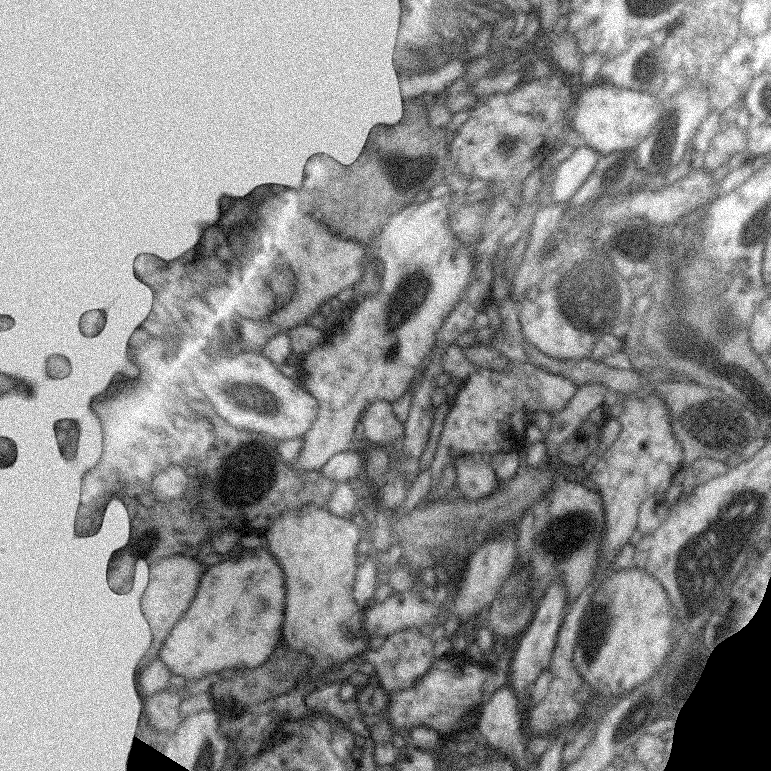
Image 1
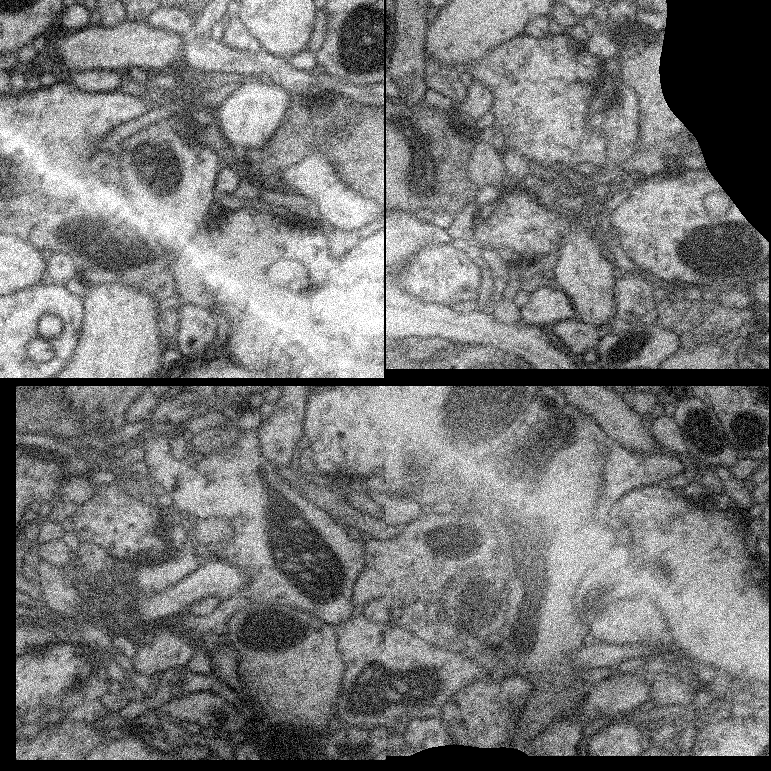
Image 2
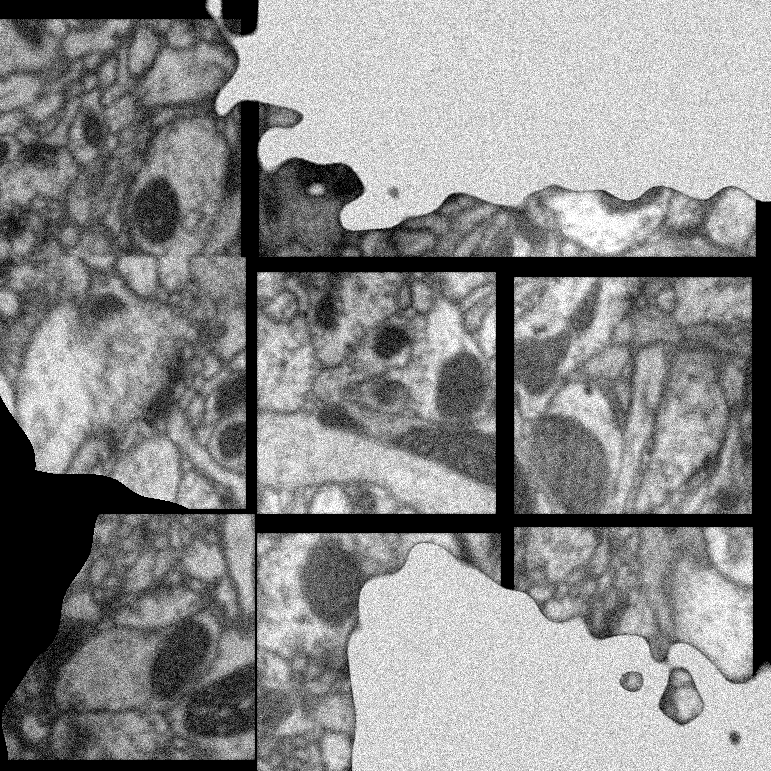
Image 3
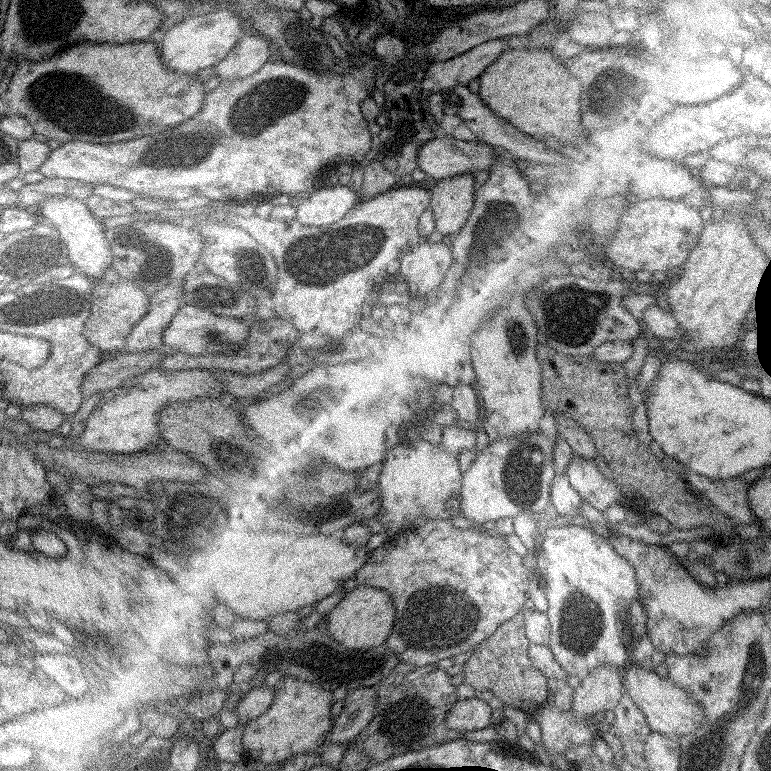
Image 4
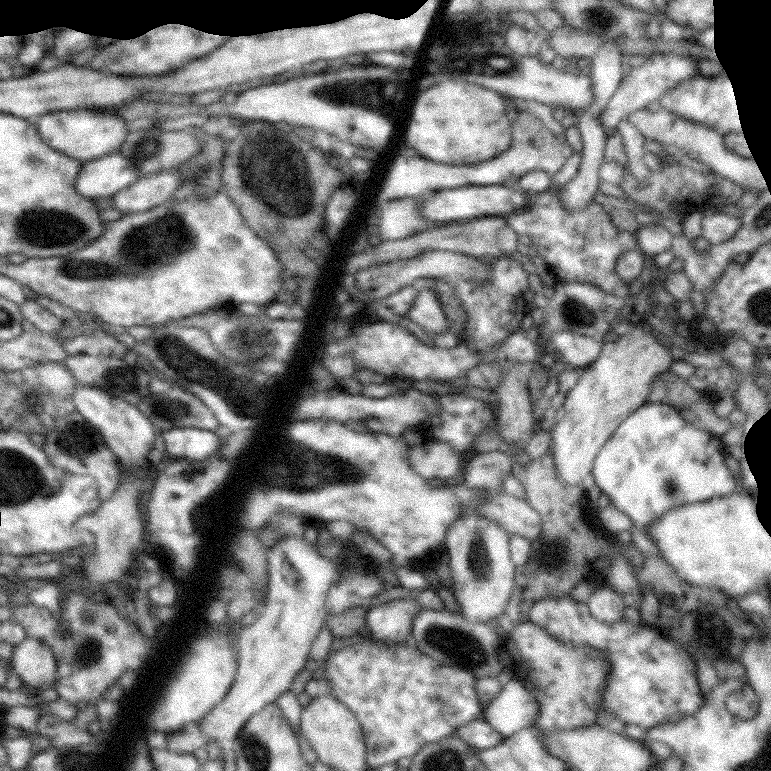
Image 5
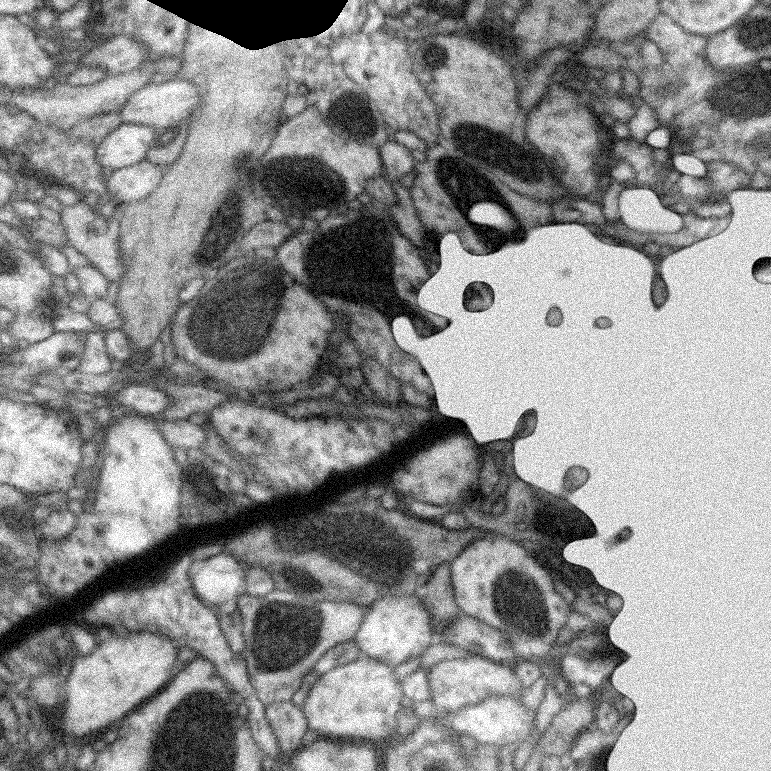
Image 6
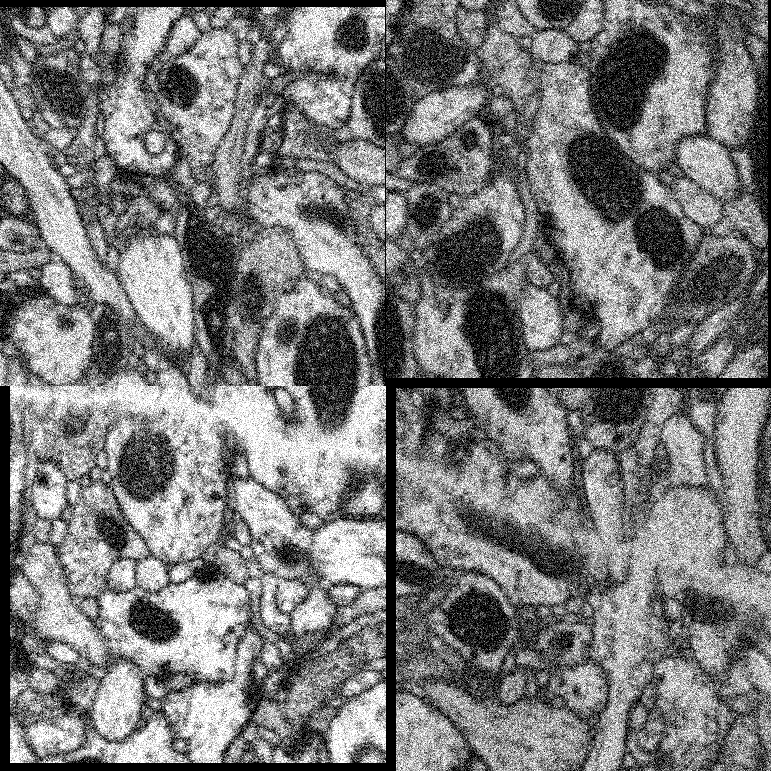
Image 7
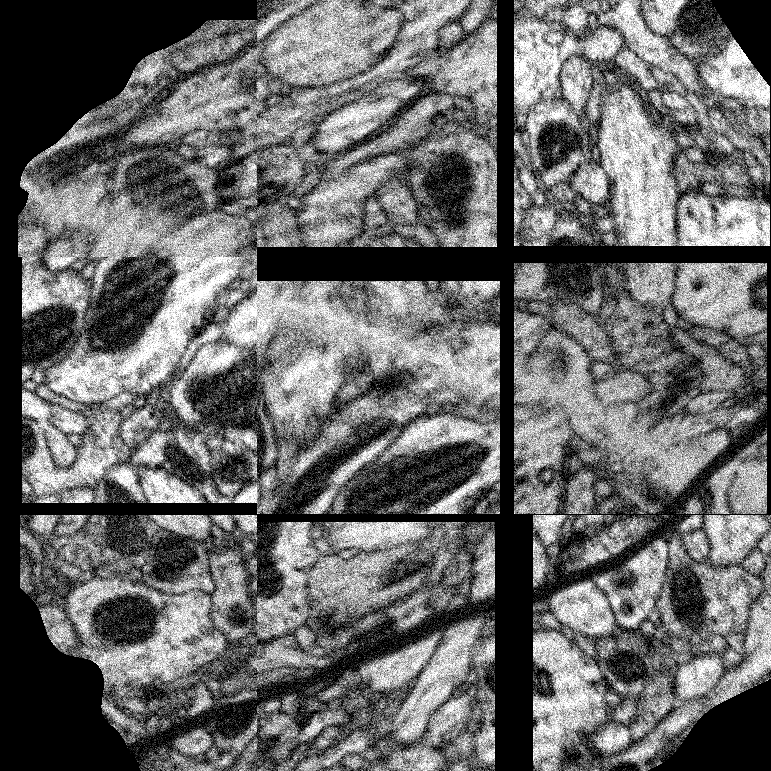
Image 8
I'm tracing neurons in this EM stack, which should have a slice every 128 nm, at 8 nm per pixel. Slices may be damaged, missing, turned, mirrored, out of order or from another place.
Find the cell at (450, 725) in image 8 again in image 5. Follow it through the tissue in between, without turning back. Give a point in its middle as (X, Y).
(179, 765)

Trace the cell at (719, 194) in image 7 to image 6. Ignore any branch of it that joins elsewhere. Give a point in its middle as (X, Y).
(128, 146)

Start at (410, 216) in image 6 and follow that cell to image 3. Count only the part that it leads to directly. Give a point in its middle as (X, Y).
(491, 331)

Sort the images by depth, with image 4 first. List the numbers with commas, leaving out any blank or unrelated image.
4, 7, 8, 5, 1, 2, 3, 6

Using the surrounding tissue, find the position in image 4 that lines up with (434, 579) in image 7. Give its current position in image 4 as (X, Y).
(521, 341)

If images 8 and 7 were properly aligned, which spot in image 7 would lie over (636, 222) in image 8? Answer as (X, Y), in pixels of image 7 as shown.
(476, 694)

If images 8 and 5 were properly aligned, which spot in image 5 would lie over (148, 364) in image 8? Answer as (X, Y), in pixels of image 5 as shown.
(140, 308)

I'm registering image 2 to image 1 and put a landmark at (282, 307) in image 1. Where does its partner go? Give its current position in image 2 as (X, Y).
(264, 160)

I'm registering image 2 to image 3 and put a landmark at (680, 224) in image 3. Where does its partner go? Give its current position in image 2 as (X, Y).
(182, 94)

